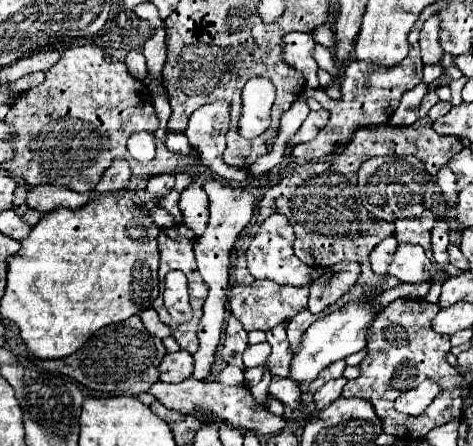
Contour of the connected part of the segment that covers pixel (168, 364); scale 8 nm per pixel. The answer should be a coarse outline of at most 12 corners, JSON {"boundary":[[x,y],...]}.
{"boundary":[[180,350],[158,366],[162,382],[192,376],[194,360]]}

